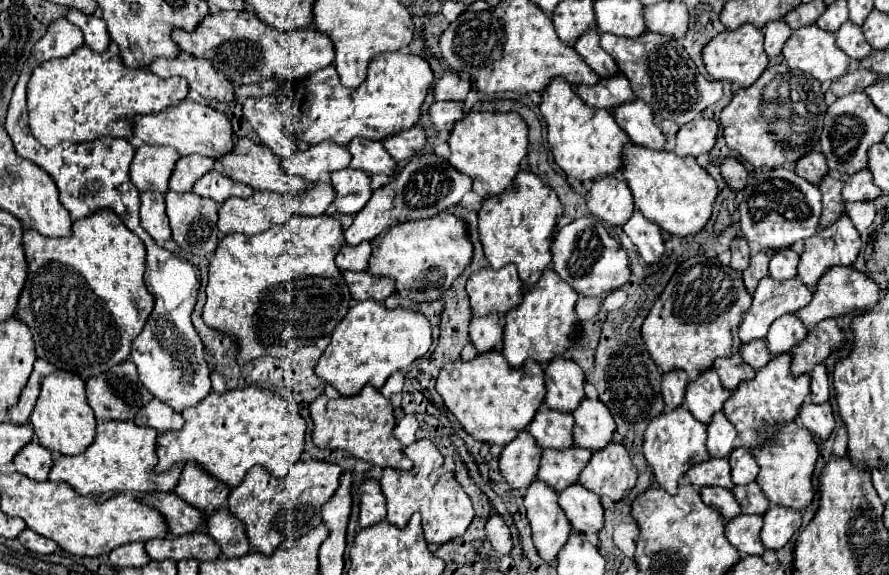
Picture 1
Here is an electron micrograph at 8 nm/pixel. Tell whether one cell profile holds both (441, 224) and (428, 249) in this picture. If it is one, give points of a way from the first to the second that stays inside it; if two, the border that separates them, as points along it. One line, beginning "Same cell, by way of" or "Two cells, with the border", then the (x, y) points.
Same cell, by way of (429, 237)

